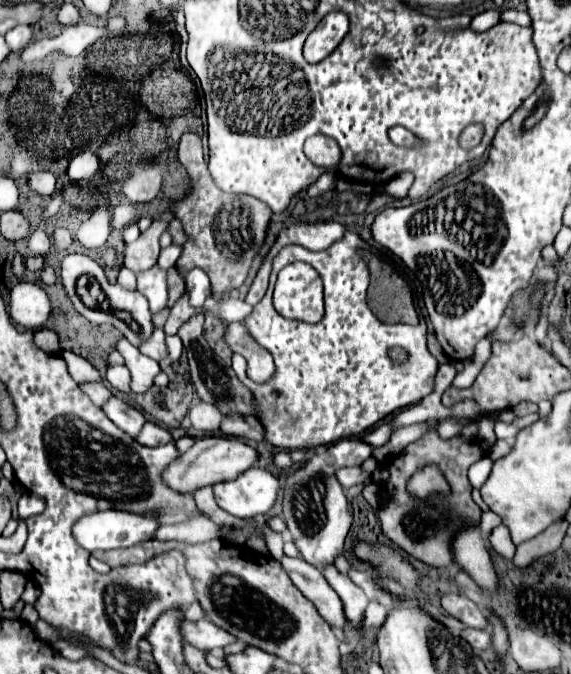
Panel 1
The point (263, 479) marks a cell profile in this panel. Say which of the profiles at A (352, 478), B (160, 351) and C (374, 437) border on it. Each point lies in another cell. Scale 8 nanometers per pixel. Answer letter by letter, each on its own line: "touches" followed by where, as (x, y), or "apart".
A: apart
B: apart
C: apart

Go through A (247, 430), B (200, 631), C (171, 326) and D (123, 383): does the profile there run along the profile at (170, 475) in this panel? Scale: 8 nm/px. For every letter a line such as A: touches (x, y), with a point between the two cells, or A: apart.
A: touches (232, 436)
B: apart
C: apart
D: apart

